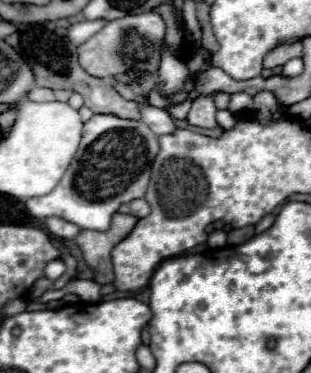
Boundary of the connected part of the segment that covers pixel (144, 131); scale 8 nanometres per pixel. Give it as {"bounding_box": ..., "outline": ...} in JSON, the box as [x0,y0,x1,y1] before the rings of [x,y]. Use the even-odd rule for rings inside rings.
{"bounding_box":[26,115,158,231],"outline":[[[94,115],[88,123],[84,123],[78,153],[58,187],[44,197],[28,199],[26,209],[38,219],[54,215],[78,225],[80,229],[106,231],[112,215],[122,203],[144,197],[150,181],[150,167],[156,155],[158,137],[150,133],[150,127],[142,121],[114,115]]]}

